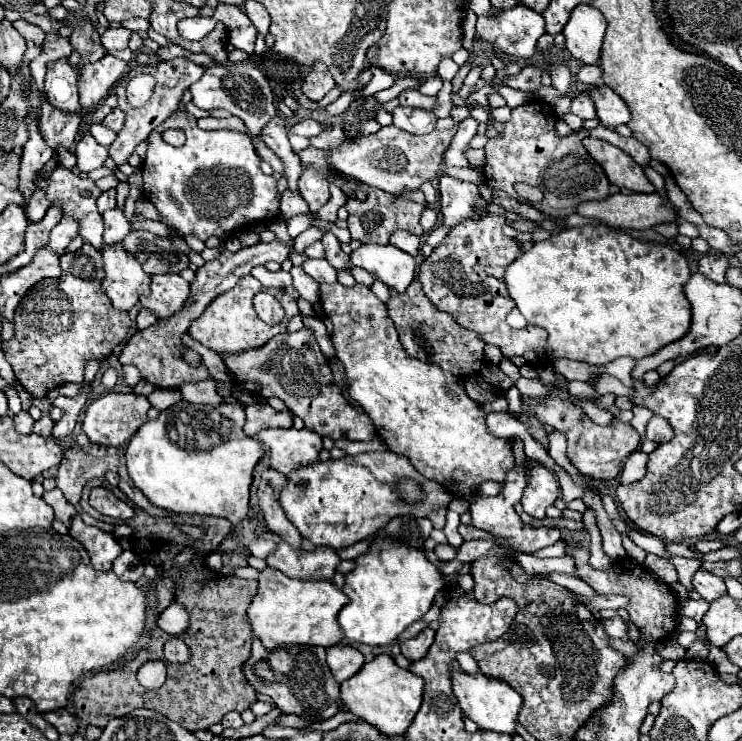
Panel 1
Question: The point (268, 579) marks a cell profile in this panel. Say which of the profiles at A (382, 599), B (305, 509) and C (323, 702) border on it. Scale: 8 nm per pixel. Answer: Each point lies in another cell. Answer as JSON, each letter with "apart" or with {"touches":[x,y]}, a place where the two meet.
{"A":{"touches":[340,611]},"B":"apart","C":{"touches":[286,646]}}

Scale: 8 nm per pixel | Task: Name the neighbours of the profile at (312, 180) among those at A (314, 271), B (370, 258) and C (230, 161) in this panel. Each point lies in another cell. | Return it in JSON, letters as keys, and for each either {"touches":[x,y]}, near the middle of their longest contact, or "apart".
{"A":"apart","B":"apart","C":"apart"}

